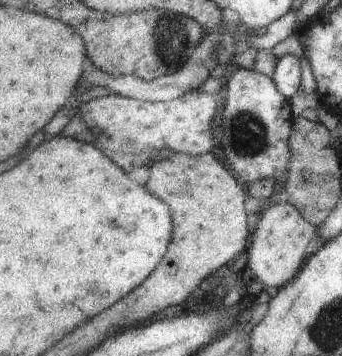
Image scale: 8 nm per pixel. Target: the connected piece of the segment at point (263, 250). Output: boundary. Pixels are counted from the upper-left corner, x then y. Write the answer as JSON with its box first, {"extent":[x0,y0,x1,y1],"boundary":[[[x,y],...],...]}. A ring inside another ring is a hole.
{"extent":[248,201,326,289],"boundary":[[[290,201],[278,202],[266,208],[254,233],[248,250],[248,265],[261,283],[282,289],[304,267],[308,257],[319,251],[326,241],[320,238],[320,229],[313,226]]]}

